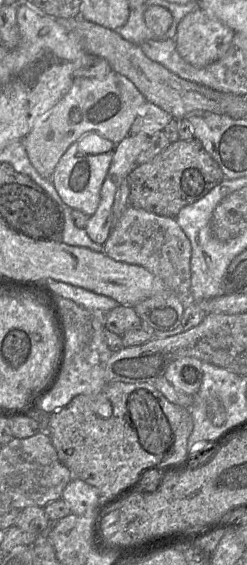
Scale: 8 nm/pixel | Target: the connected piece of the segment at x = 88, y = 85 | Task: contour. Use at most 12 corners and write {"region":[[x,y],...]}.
{"region":[[113,70],[75,78],[22,141],[43,178],[82,136],[119,144],[145,97]]}

